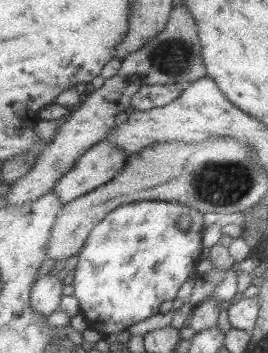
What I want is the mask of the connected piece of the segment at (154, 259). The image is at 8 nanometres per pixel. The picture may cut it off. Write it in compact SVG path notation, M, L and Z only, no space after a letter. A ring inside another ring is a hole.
M142 200L113 209L89 233L74 270L75 278L71 286L74 288L74 297L79 300L80 314L84 315L88 328L104 337L121 333L141 320L157 315L165 301L177 302L179 289L202 260L202 250L206 242L203 213L195 208L169 201ZM181 216L191 219L189 230L177 226L177 219Z

